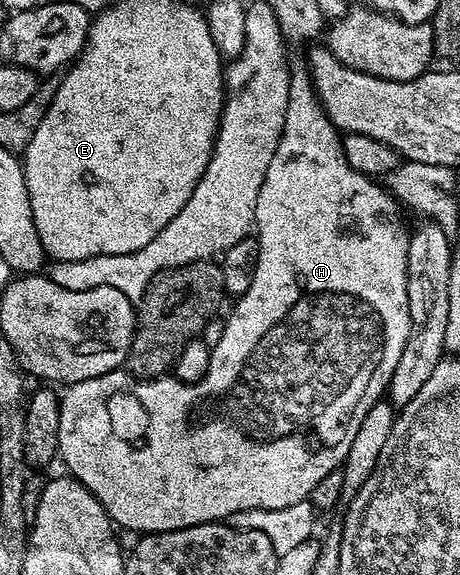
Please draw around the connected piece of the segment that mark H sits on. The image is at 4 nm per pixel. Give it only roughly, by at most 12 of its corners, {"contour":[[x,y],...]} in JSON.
{"contour":[[303,58],[197,383],[63,392],[117,528],[305,502],[406,349],[409,228]]}

